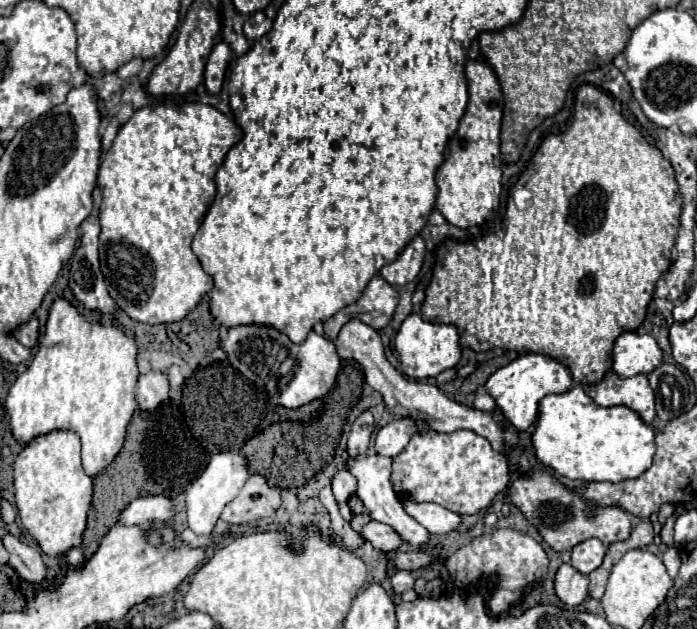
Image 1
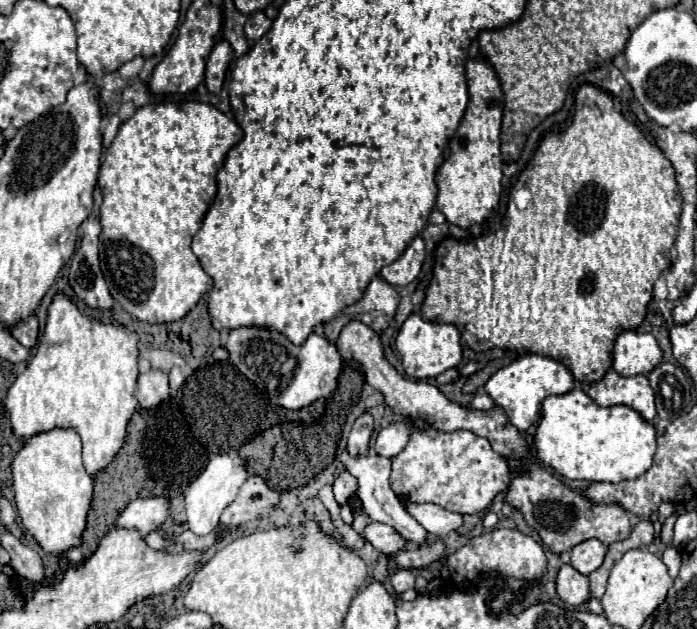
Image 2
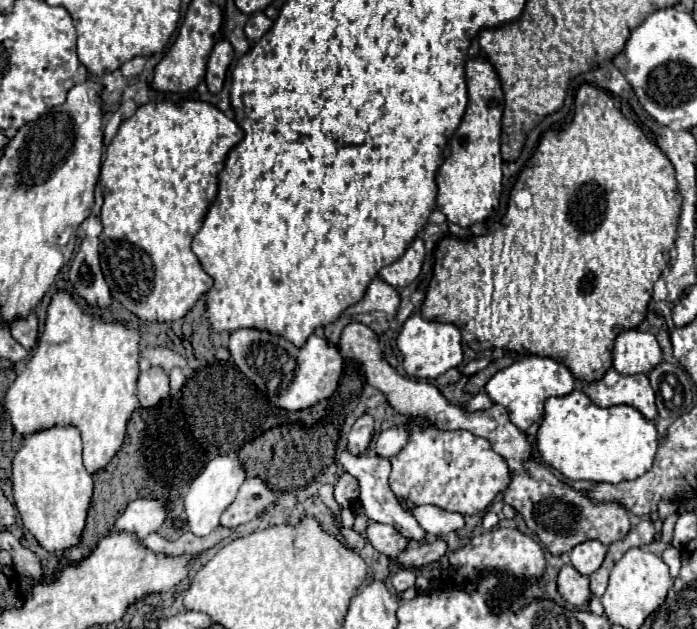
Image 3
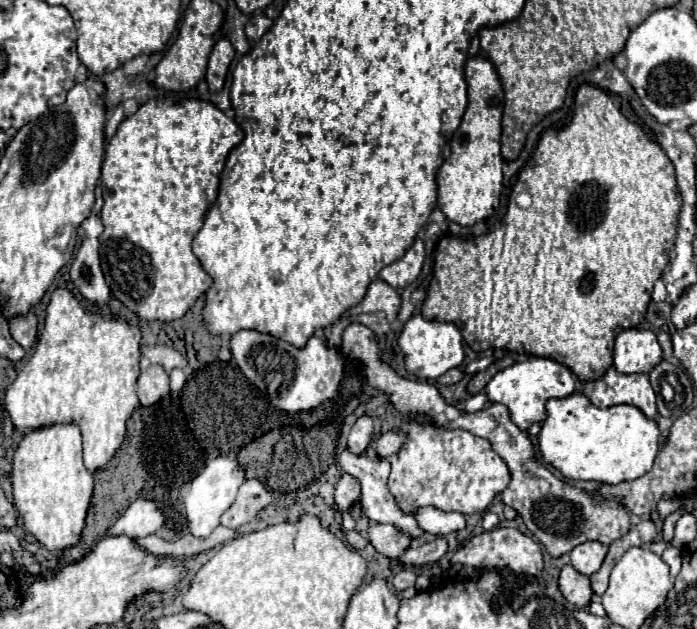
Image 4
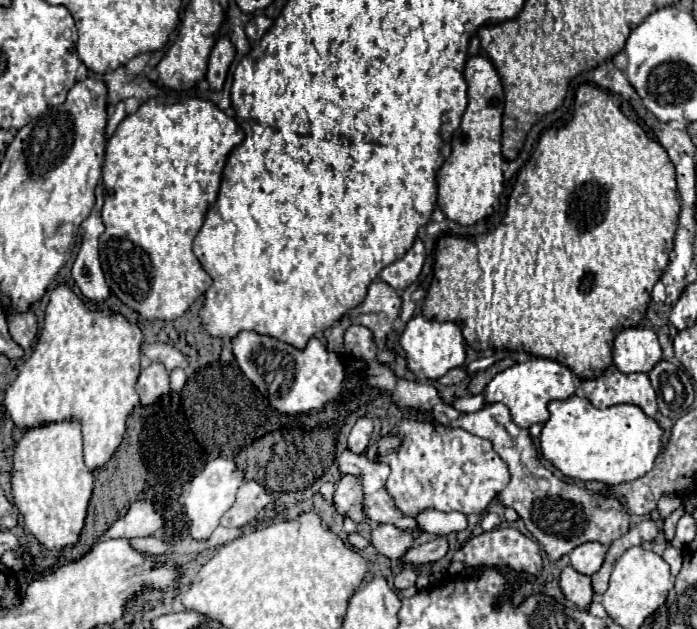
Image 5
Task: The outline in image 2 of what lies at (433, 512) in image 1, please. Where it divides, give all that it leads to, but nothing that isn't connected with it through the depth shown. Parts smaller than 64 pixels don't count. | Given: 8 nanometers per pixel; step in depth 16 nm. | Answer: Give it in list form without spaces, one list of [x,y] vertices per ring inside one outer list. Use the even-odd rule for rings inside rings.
[[[404,502],[404,508],[432,536],[442,536],[442,534],[448,534],[448,532],[458,530],[462,526],[462,516],[460,514],[448,512],[446,508],[442,508],[438,504],[412,504],[412,502]]]

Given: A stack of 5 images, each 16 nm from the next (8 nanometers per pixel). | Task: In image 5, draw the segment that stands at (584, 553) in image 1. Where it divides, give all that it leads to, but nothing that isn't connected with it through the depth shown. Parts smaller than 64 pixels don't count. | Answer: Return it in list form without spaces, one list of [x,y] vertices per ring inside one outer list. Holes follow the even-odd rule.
[[[588,542],[588,544],[580,544],[570,552],[570,560],[572,566],[586,576],[592,576],[594,572],[600,570],[604,556],[608,552],[608,546],[600,544],[600,542]]]

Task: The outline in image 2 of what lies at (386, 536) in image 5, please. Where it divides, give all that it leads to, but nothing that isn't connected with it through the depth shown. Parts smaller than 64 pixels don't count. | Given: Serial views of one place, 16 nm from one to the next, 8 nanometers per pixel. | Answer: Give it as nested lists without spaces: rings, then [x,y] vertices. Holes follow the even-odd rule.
[[[370,522],[364,528],[364,538],[382,554],[398,554],[400,548],[406,544],[404,538],[388,524],[382,522]]]

